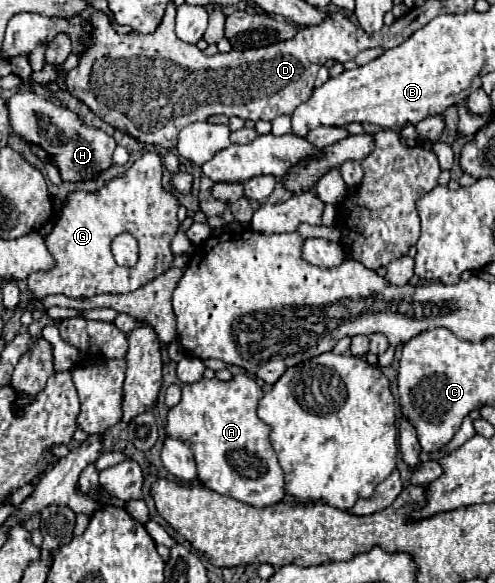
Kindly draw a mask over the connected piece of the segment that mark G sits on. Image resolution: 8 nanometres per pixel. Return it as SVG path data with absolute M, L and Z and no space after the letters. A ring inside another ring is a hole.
M145 153L121 177L115 177L107 185L103 185L103 189L93 193L87 191L71 193L61 209L61 217L53 223L51 231L45 235L45 245L55 261L53 269L37 271L27 277L27 287L33 293L33 297L45 299L47 295L61 293L71 299L79 299L79 297L93 297L103 293L129 293L135 291L137 287L143 287L147 281L155 279L157 275L165 273L173 263L173 253L169 245L179 227L177 221L179 201L169 191L163 189L161 171L163 171L161 157L157 153ZM119 233L131 233L139 241L139 263L133 267L119 267L113 259L111 241Z

